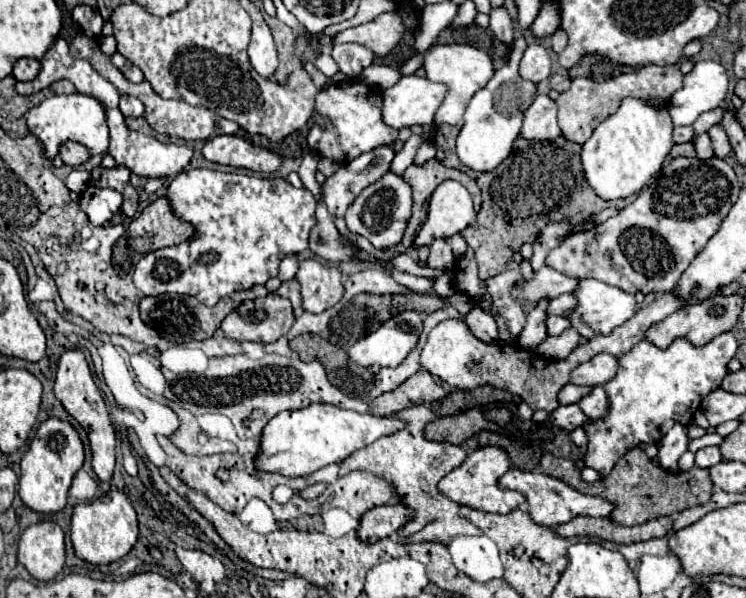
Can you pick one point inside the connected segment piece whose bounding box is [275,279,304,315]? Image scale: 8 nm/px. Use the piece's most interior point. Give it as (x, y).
(291, 289)

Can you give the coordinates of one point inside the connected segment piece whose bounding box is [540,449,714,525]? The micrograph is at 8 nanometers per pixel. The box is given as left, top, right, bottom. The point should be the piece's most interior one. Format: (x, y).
(641, 490)

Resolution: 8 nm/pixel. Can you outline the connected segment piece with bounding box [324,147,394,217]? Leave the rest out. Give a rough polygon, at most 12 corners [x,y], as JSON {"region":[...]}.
{"region":[[392,147],[342,163],[324,183],[328,211],[342,217],[394,159]]}

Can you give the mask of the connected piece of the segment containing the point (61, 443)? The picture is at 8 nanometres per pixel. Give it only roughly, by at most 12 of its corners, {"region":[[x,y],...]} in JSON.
{"region":[[42,421],[20,463],[20,499],[60,511],[84,463],[68,421]]}

